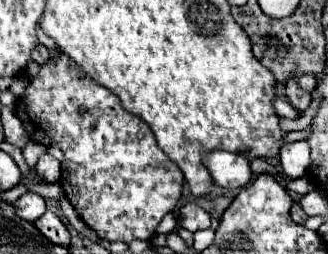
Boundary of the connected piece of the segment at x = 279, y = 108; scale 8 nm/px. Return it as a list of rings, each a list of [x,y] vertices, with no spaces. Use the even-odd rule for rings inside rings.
[[[279,97],[277,101],[275,101],[275,111],[277,111],[277,115],[281,115],[281,117],[287,117],[287,119],[299,119],[299,113],[297,113],[297,109],[293,109],[289,103],[285,103],[287,99],[283,99],[283,97]]]

